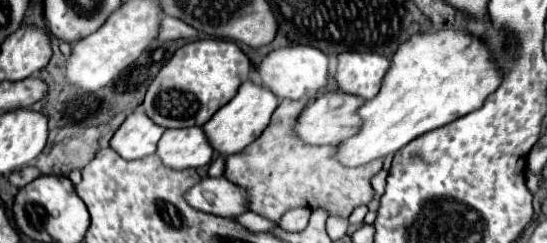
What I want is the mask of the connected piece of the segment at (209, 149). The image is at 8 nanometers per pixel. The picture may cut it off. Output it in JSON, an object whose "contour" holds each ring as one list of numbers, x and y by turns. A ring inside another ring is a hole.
{"contour":[[186,127,182,131,166,129,158,143,158,155,168,167,198,169,212,163,214,147,202,127]]}

